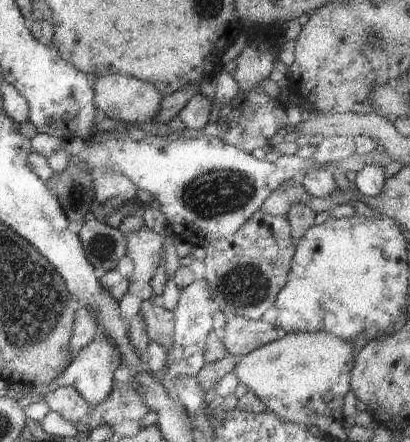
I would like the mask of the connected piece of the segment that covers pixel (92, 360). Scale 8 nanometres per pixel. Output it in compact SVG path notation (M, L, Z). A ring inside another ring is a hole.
M102 332L73 358L72 363L60 376L58 385L76 388L85 397L85 400L91 404L91 407L97 406L113 390L113 384L116 384L113 382L113 374L115 374L115 370L122 368L122 364L122 354L118 346Z

